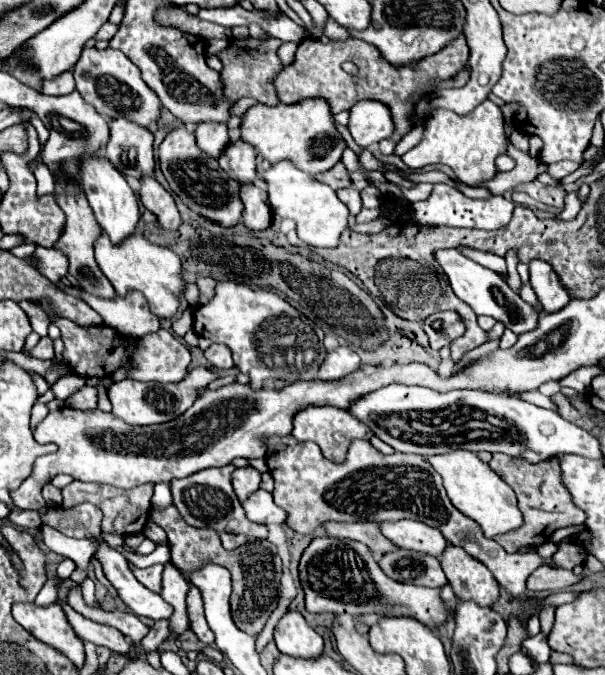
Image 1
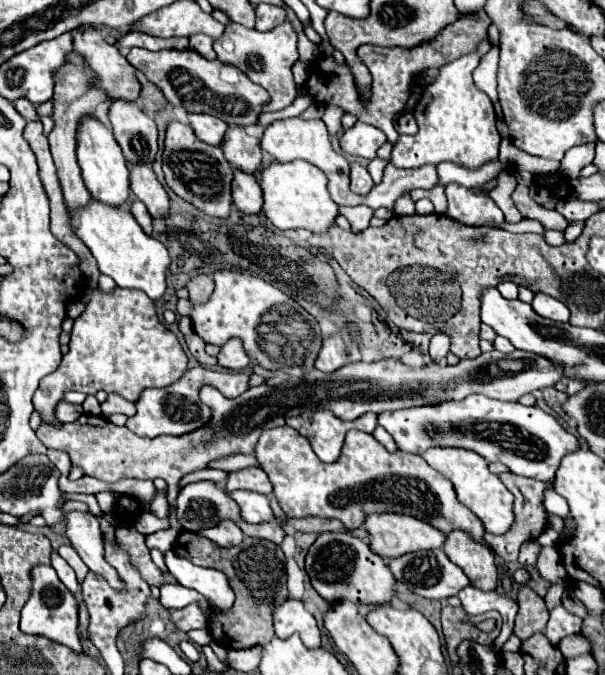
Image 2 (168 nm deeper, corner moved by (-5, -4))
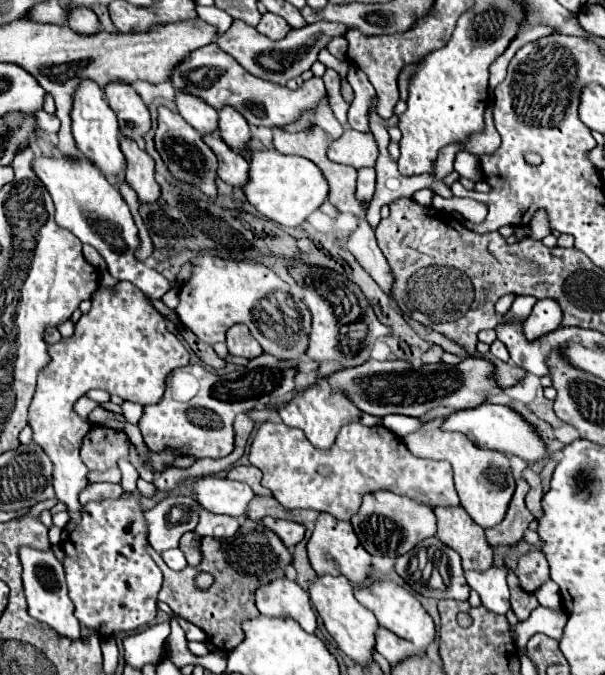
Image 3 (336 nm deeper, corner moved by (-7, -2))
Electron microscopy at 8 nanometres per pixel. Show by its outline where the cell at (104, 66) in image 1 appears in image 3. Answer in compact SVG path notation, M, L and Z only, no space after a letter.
M73 8L69 12L67 24L71 30L75 30L79 34L97 34L99 26L101 26L97 14L89 8Z

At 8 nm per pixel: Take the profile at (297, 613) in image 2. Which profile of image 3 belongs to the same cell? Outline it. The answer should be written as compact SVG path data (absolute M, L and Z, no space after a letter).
M279 578L267 586L261 586L257 590L257 608L265 616L291 616L309 634L317 630L317 618L309 594L297 582L287 578Z

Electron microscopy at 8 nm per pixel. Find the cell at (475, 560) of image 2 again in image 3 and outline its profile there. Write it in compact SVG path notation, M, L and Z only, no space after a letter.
M461 506L435 508L435 516L437 538L461 556L463 570L489 570L493 566L493 550L485 540L483 528Z

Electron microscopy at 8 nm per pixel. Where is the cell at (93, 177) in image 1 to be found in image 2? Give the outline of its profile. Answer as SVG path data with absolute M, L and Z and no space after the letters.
M95 116L81 118L79 130L77 130L77 160L83 172L83 180L87 190L95 200L101 200L109 206L121 206L129 198L129 170L127 162L123 158L121 148L117 146L117 140L113 136L111 126L103 124Z

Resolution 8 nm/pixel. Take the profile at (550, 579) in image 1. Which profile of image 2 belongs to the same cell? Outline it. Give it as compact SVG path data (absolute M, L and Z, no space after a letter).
M543 546L543 548L541 548L539 558L537 558L537 568L539 568L541 576L543 576L547 582L557 582L557 584L569 588L569 580L567 580L565 568L563 568L563 564L561 564L559 550L557 550L555 546Z

